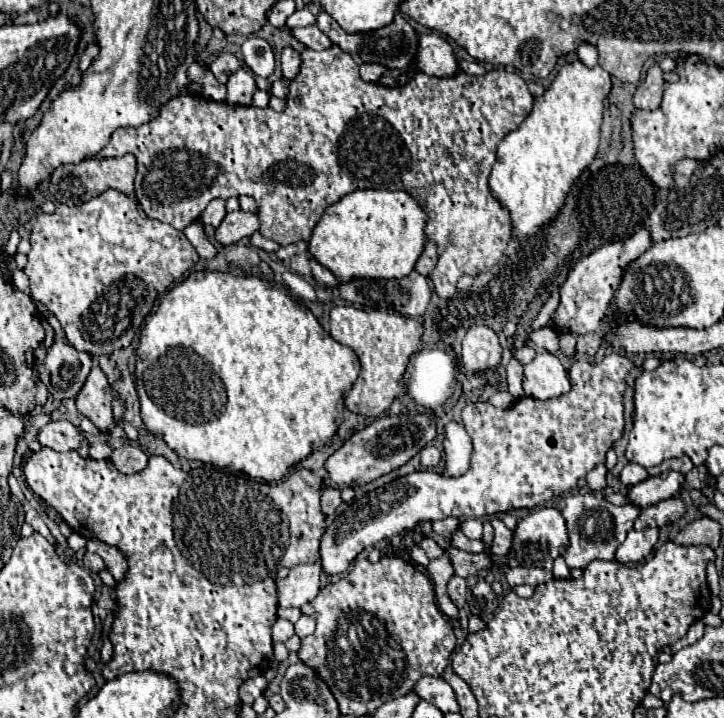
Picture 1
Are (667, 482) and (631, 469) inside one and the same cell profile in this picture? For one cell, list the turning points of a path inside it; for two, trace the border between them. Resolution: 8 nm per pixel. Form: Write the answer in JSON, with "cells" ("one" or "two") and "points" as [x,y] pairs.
{"cells":"two","points":[[625,489],[633,487],[634,485],[641,483],[642,481],[645,481],[649,476]]}

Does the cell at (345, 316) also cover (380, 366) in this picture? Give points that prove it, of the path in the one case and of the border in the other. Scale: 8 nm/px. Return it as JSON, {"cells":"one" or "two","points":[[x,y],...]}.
{"cells":"one","points":[[355,321],[363,345],[385,365]]}

